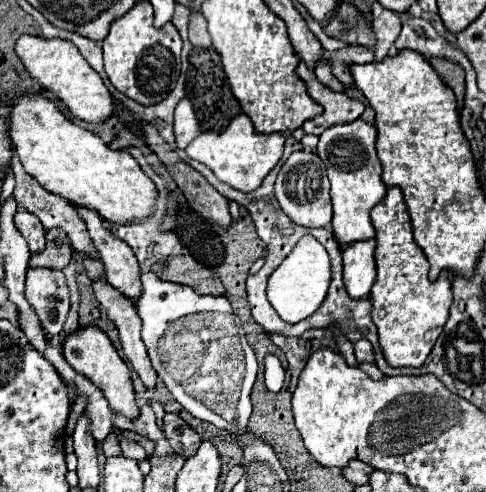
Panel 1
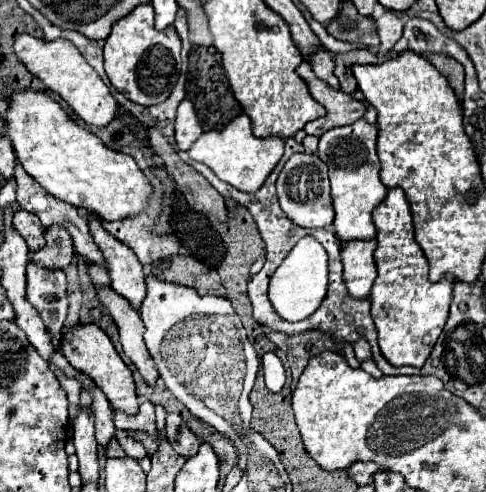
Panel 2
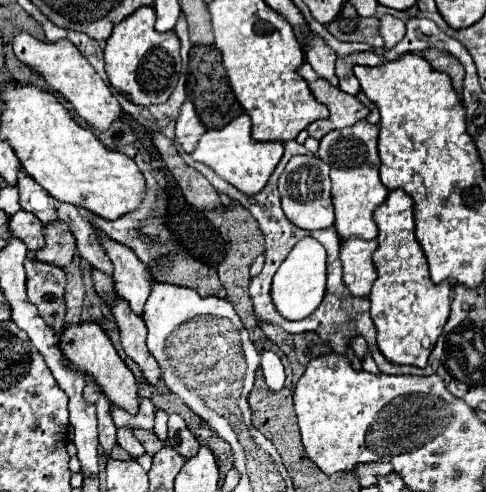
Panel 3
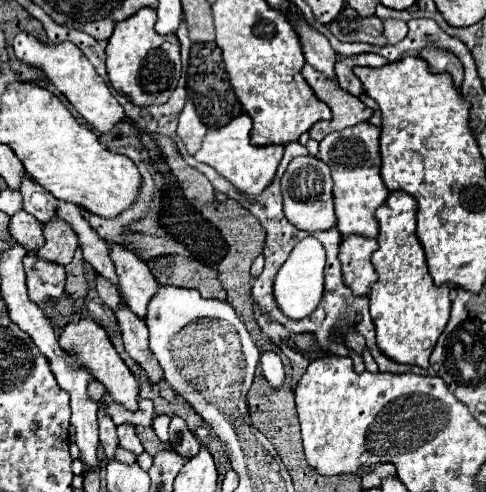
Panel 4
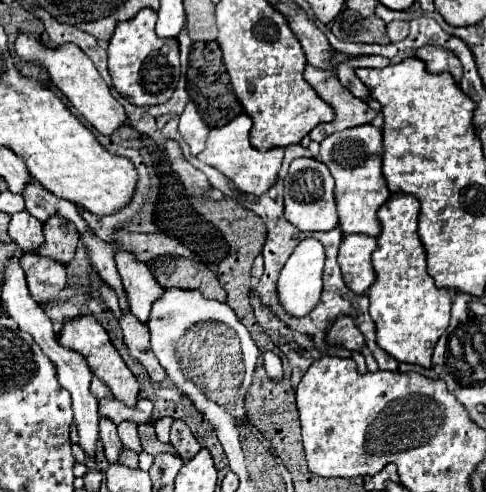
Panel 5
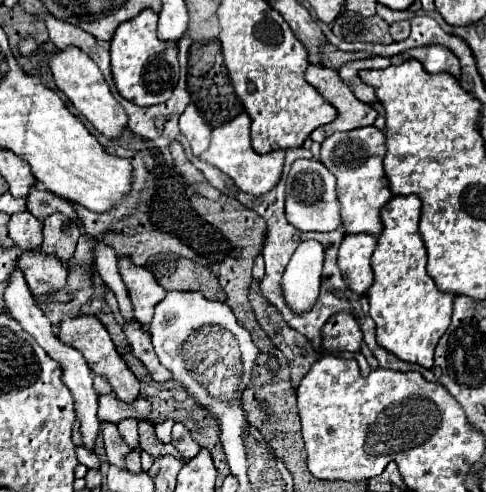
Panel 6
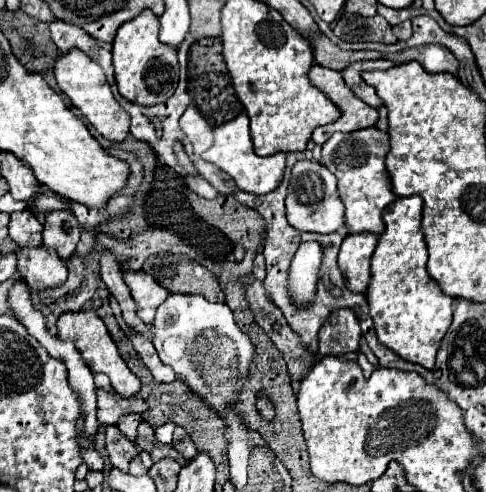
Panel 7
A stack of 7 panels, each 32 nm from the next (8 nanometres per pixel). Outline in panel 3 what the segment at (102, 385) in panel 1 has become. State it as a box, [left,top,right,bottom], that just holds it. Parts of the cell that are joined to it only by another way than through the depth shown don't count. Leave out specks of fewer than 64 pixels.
[60,322,138,414]

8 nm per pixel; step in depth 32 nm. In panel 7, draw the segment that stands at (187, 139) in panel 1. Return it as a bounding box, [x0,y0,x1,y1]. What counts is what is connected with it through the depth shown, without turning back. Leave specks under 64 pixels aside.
[180,104,212,154]

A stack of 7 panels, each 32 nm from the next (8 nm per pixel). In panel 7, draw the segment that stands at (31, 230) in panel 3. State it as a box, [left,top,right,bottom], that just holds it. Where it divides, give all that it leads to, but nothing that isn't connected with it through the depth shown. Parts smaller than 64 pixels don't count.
[8,210,42,248]

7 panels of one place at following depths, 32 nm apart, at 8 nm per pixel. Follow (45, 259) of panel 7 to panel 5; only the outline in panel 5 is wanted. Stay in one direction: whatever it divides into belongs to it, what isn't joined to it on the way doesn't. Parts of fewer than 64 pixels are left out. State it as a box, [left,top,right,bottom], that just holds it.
[22,252,66,304]

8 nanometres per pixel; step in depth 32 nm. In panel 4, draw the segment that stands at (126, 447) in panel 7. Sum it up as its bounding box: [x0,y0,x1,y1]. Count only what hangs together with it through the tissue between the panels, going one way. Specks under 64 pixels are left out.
[98,398,118,460]

